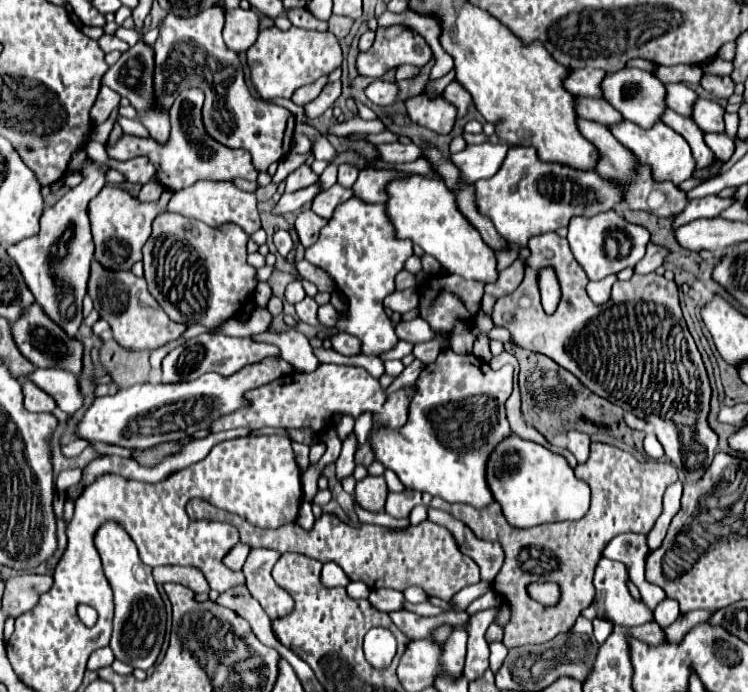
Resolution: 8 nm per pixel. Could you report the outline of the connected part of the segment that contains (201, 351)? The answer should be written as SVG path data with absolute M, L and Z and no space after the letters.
M198 335L176 349L172 349L162 361L162 383L180 383L180 381L196 381L204 373L220 373L222 377L230 377L238 373L242 367L260 363L266 357L280 357L280 349L268 343L256 343L250 337L228 337L228 335Z

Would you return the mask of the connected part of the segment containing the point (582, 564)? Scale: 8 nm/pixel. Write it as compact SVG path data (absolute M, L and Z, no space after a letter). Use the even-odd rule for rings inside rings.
M592 443L588 461L584 465L578 465L574 471L576 477L586 481L592 489L590 511L580 521L560 521L530 529L514 529L504 519L496 501L480 511L470 505L446 503L438 497L434 497L430 503L430 507L448 511L450 515L466 523L480 539L498 541L504 547L506 561L496 575L492 589L502 595L512 609L512 617L504 627L502 639L506 647L546 643L558 633L570 631L582 609L586 609L594 601L596 589L592 585L592 577L604 547L618 533L648 533L652 529L652 521L662 513L662 497L668 483L678 481L678 471L670 463L640 463L630 453L604 443ZM546 573L550 573L550 583L556 583L560 587L560 603L556 603L554 607L544 607L528 595L528 585L538 583Z

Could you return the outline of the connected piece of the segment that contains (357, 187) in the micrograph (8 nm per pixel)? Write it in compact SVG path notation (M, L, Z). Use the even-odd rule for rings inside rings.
M362 169L356 183L352 185L352 191L358 199L364 203L384 203L386 193L384 185L392 181L392 177L406 177L404 173L398 171L376 171L376 169Z

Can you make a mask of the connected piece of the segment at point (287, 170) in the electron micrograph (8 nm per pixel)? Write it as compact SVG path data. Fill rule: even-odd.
M312 149L306 154L296 154L293 152L288 153L278 162L278 168L272 177L272 182L279 184L284 181L290 173L305 163L308 157L312 154Z

